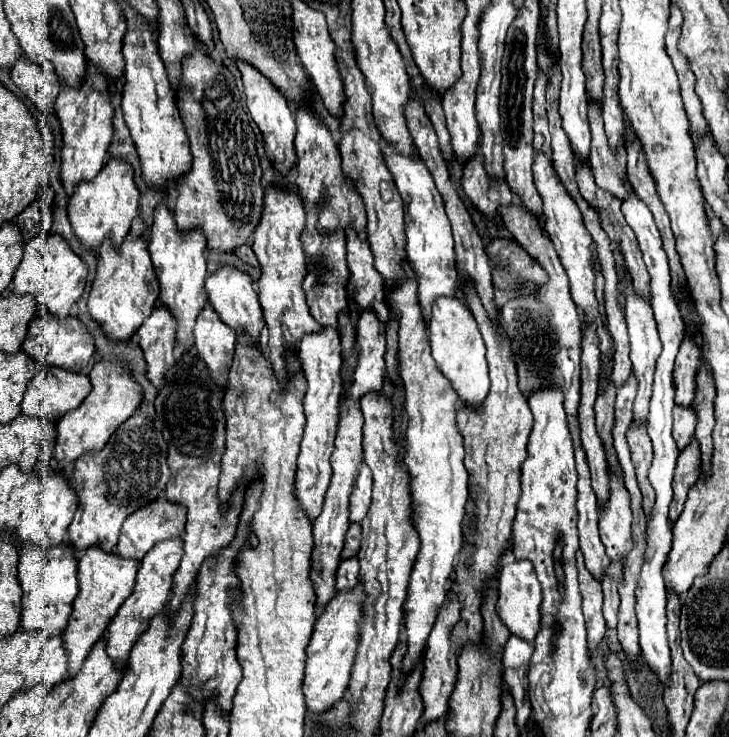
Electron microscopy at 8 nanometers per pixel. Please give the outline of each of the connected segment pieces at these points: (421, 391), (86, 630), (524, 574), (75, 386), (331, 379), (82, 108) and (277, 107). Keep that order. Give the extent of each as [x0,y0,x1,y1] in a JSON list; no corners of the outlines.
[[390,275,468,673],[62,547,138,677],[496,561,542,643],[20,369,90,425],[296,327,342,521],[56,69,112,197],[238,61,296,175]]

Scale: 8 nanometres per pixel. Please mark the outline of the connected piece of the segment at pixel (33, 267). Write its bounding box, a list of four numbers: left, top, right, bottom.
[14,233,86,317]

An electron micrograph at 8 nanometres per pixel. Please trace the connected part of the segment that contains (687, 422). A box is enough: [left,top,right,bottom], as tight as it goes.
[672,407,696,449]

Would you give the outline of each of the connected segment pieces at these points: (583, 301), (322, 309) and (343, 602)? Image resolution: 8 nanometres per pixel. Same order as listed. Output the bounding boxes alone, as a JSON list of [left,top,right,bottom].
[[534,153,614,391],[302,215,348,329],[304,583,364,713]]

